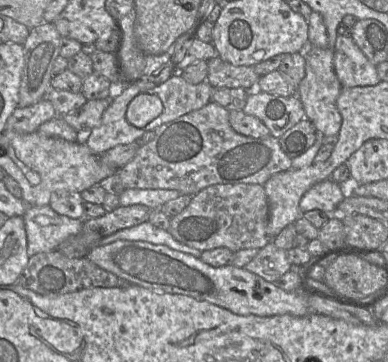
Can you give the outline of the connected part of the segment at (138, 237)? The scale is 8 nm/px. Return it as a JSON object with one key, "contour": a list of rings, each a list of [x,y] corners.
{"contour":[[[149,221],[119,230],[105,237],[100,242],[100,245],[109,244],[117,240],[145,241],[156,245],[166,245],[173,250],[190,254],[196,258],[201,257],[201,251],[177,241],[168,230],[157,228]]]}

